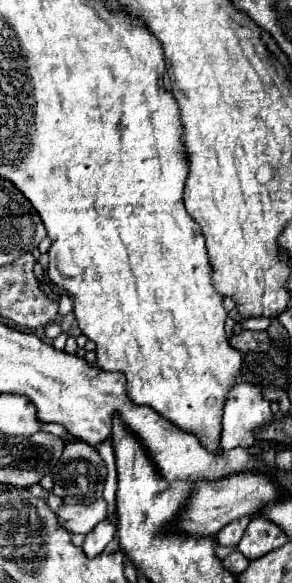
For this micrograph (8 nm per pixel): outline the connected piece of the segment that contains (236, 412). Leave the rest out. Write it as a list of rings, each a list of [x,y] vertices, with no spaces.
[[[236,384],[224,406],[222,438],[220,446],[224,450],[250,448],[256,442],[256,430],[268,426],[274,420],[270,402],[262,398],[258,386]]]

